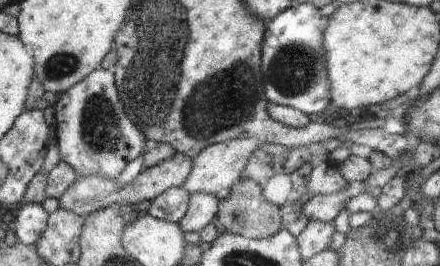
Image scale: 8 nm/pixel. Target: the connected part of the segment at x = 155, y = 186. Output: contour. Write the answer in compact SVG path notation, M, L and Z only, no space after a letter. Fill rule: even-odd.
M175 153L171 159L155 165L155 167L142 169L141 173L127 186L120 186L117 180L105 179L99 175L79 177L67 187L65 193L60 197L59 208L86 217L110 205L135 205L140 201L151 201L168 189L183 188L183 183L189 177L191 169L193 169L192 160L181 153Z

